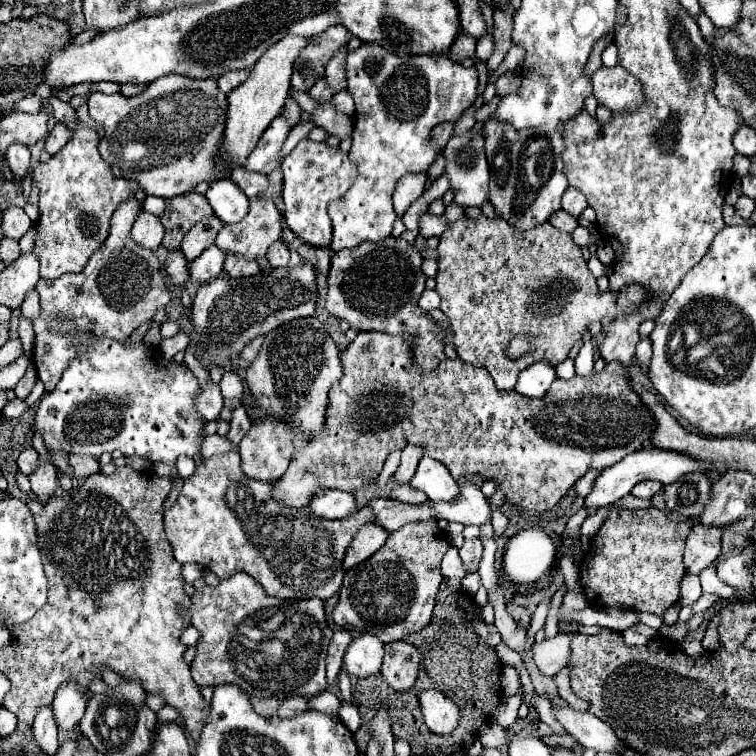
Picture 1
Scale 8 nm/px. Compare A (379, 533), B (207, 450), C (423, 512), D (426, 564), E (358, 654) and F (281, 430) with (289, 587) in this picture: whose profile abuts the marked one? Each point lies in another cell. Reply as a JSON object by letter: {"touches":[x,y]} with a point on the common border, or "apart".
{"A":{"touches":[350,544]},"B":{"touches":[219,454]},"C":{"touches":[372,511]},"D":{"touches":[342,581]},"E":"apart","F":{"touches":[247,475]}}

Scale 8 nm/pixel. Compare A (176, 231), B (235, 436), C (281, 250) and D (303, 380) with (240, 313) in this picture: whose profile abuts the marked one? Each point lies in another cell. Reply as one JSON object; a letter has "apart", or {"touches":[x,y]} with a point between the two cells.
{"A":"apart","B":"apart","C":{"touches":[277,267]},"D":{"touches":[288,322]}}

